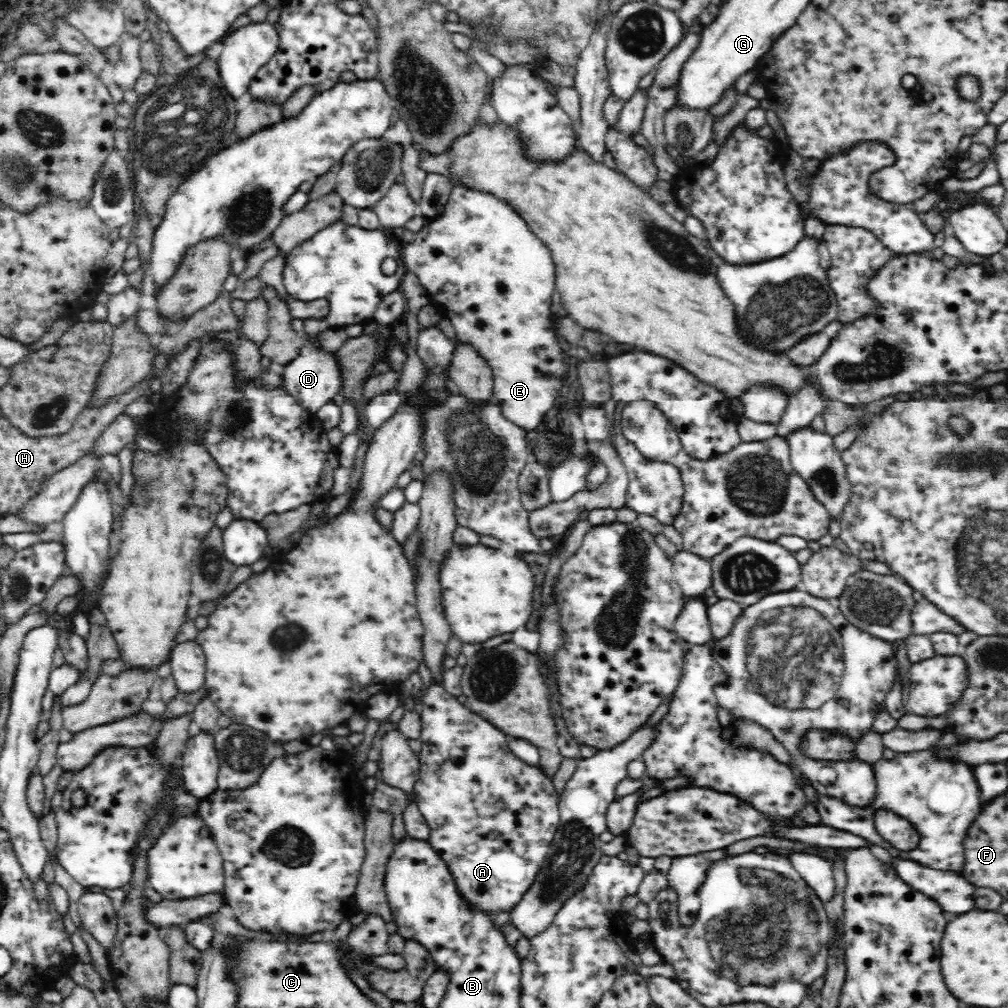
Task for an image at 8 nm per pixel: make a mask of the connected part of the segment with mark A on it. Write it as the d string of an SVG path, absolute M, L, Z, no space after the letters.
M433 682L426 694L423 694L421 702L419 711L421 715L420 740L422 740L423 745L422 752L418 753L417 756L422 768L420 768L418 779L413 786L413 796L419 812L430 828L430 835L426 842L431 846L436 846L436 850L440 850L440 854L444 854L444 858L448 858L448 868L453 875L453 880L460 882L460 886L464 886L464 890L468 890L468 898L472 898L472 902L484 902L484 906L488 906L488 910L492 910L492 914L509 913L532 887L536 877L545 866L550 845L560 827L559 793L556 792L554 784L550 782L550 777L546 776L546 773L542 774L542 768L529 766L528 763L524 764L524 761L511 752L510 747L508 747L507 734L502 731L498 732L492 724L480 715L468 710L468 707L464 708L462 704L454 704L454 697L450 696L442 685L436 685L436 682Z

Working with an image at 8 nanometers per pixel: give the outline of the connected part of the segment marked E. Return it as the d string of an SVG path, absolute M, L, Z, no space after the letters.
M455 186L452 189L445 211L433 220L427 220L424 226L416 233L416 238L402 246L402 257L405 267L412 271L422 286L428 291L428 302L434 307L442 318L448 318L452 327L456 330L457 344L472 346L474 351L484 358L485 363L492 369L493 397L500 405L502 415L510 422L520 426L521 429L531 431L536 428L543 414L554 406L556 398L564 396L564 382L568 366L564 364L563 351L557 341L556 319L552 310L552 294L557 290L555 281L555 264L551 257L551 250L540 241L538 237L528 228L528 223L513 209L504 199L496 198L492 193L474 192L468 187Z

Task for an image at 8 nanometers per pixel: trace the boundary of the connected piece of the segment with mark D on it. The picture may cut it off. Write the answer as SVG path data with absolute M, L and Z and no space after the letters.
M306 332L300 336L303 338L304 346L300 350L300 355L285 366L283 388L292 398L296 398L303 408L307 408L310 412L317 412L322 406L332 402L336 395L341 394L344 386L342 369L336 354L320 349L312 343L312 339Z

